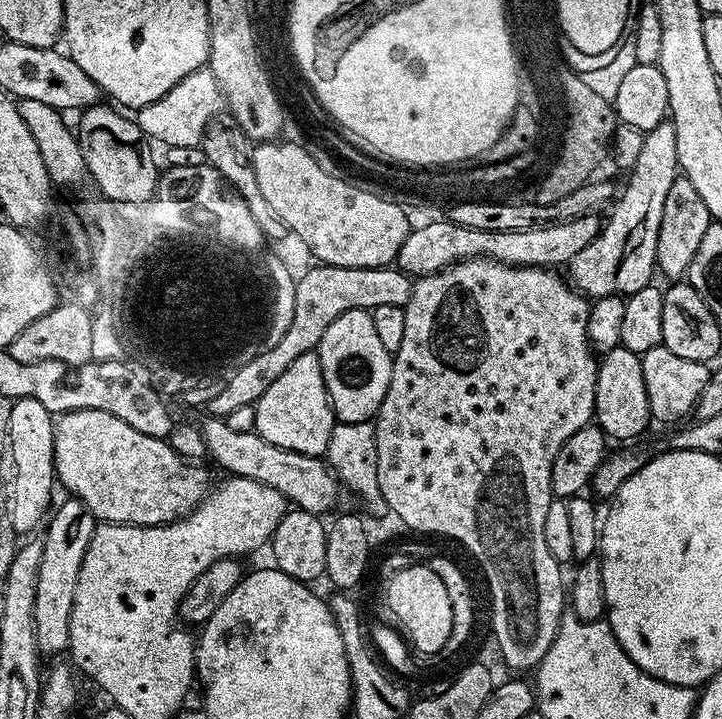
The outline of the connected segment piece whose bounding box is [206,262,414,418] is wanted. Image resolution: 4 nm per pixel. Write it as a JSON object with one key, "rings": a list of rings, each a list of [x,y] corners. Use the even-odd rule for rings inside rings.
{"rings":[[[313,263],[313,268],[308,268],[304,273],[295,277],[296,289],[294,290],[294,318],[291,319],[290,326],[286,329],[286,334],[265,353],[258,354],[250,362],[246,362],[241,369],[233,371],[228,381],[214,394],[214,398],[206,405],[207,415],[227,417],[234,410],[238,410],[241,406],[254,406],[262,398],[262,394],[266,394],[266,390],[270,390],[272,383],[286,371],[297,358],[302,358],[302,354],[314,352],[319,349],[322,334],[326,334],[326,326],[330,326],[330,322],[334,322],[334,318],[338,318],[342,314],[346,314],[350,310],[362,310],[363,312],[371,312],[378,306],[398,306],[403,308],[408,303],[410,294],[412,293],[413,277],[408,276],[395,266],[386,268],[351,268],[350,266],[330,266],[329,264]]]}

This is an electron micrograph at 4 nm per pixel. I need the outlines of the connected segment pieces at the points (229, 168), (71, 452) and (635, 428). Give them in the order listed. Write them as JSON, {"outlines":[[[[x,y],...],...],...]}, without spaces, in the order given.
{"outlines":[[[[221,110],[216,116],[210,118],[202,141],[202,147],[205,152],[207,163],[221,175],[223,183],[227,185],[232,192],[244,199],[244,205],[249,208],[255,222],[264,232],[265,237],[280,240],[286,236],[284,223],[270,210],[270,202],[262,198],[262,190],[258,186],[258,178],[254,174],[252,165],[252,148],[248,135],[238,126],[238,122],[228,111]]],[[[74,409],[72,412],[65,412],[55,421],[56,437],[54,438],[54,458],[56,459],[56,480],[65,488],[65,493],[71,494],[75,499],[91,510],[97,521],[107,522],[109,524],[172,524],[176,520],[183,520],[194,511],[196,507],[204,500],[210,491],[208,484],[208,472],[204,468],[199,468],[199,463],[189,462],[185,457],[179,456],[167,442],[167,439],[158,437],[147,437],[139,430],[134,430],[128,426],[121,418],[116,418],[106,410],[98,409]]],[[[623,346],[603,353],[596,369],[595,423],[600,425],[604,435],[613,441],[632,442],[653,423],[650,398],[646,394],[646,378],[642,374],[642,362],[635,352]]]]}

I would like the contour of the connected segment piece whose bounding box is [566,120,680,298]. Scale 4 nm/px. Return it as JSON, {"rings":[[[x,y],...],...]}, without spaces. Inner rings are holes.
{"rings":[[[665,120],[654,130],[645,133],[641,153],[638,154],[635,166],[629,169],[624,192],[620,200],[618,198],[615,201],[616,206],[595,240],[566,265],[571,283],[581,293],[590,298],[629,296],[651,285],[652,274],[656,272],[663,203],[679,174],[677,131],[670,120]]]}

